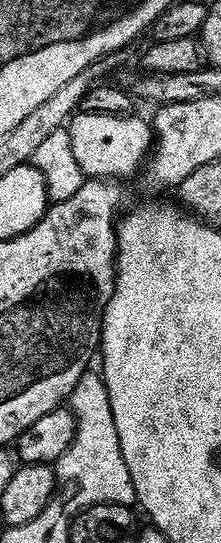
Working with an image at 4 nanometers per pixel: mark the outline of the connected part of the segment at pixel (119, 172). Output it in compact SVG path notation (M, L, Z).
M79 114L70 121L69 131L73 154L81 166L84 177L108 182L123 182L126 176L144 167L153 151L153 128L150 123L138 120L138 115L98 116Z

